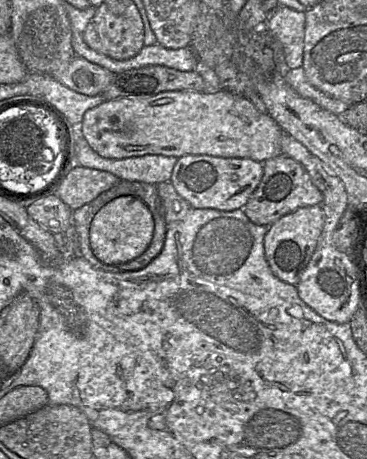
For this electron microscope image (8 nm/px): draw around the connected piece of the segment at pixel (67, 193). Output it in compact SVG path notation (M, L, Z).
M71 165L70 171L58 185L54 194L74 211L120 181L109 172Z

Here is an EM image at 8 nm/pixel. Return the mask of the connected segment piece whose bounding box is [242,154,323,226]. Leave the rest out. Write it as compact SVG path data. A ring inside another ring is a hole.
M282 154L263 162L262 178L242 209L252 223L270 226L298 208L321 205L322 201L321 191L314 185L305 168L291 157Z

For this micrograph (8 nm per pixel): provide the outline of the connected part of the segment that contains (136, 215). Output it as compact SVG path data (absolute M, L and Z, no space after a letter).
M120 196L102 207L94 216L89 240L93 254L106 265L119 265L140 256L151 243L154 232L153 215L140 199Z

